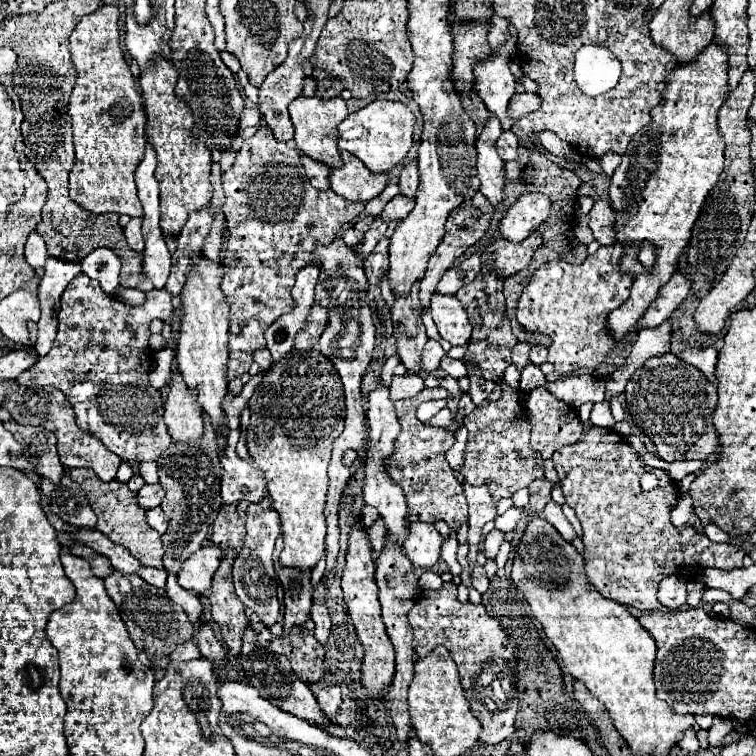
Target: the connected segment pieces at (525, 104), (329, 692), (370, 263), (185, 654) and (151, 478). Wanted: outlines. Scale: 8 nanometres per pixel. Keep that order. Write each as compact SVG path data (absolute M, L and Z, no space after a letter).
M523 92L523 94L513 94L511 102L509 102L509 116L511 118L521 118L525 116L527 112L533 112L541 106L541 98L537 94L529 94L529 92Z
M325 686L315 696L317 696L317 702L319 702L323 714L329 720L335 718L337 710L339 710L339 704L341 704L341 688L339 686Z
M381 238L381 242L373 248L373 252L363 260L369 284L379 284L385 270L389 270L389 252L387 252L387 248L389 248L389 240Z
M189 640L189 642L181 644L181 646L177 646L177 648L173 650L173 654L169 654L169 658L171 658L171 660L175 660L175 662L195 660L195 658L201 658L201 652L199 652L197 644L195 644L193 640Z
M144 461L137 464L137 474L147 482L155 484L157 482L157 464L155 461Z

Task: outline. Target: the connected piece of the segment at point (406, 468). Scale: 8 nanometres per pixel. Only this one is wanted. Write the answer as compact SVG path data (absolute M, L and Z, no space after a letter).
M423 388L417 396L395 402L401 432L397 438L393 458L385 460L385 470L389 470L389 476L403 488L403 494L407 498L407 508L409 508L407 520L415 520L415 522L443 520L447 522L449 528L457 530L459 524L467 522L467 502L465 502L463 486L457 482L457 478L451 472L449 462L445 460L447 450L455 442L455 436L447 428L423 424L415 414L421 402L441 400L447 396L449 392L445 388Z

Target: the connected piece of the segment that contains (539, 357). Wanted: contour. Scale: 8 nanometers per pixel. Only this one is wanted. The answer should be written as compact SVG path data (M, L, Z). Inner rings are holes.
M535 344L535 346L531 346L531 350L529 350L529 360L533 362L533 364L543 364L543 362L547 362L547 348L545 346L541 346L541 344Z

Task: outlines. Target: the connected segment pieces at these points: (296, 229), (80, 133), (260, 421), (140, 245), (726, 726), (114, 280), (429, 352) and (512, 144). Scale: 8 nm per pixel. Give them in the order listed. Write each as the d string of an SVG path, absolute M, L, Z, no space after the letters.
M267 130L257 132L255 136L247 138L237 152L233 168L223 174L223 190L225 190L225 220L229 230L229 246L225 250L223 264L223 282L221 290L229 304L229 370L227 378L233 380L245 374L253 364L253 350L257 346L265 346L265 330L283 314L295 308L295 300L291 288L295 284L295 274L299 268L315 262L311 250L317 240L329 244L339 228L345 222L355 220L365 204L349 202L339 198L333 190L317 190L311 186L309 178L305 178L305 170L301 166L301 154L297 148L289 146L287 142L279 142Z
M101 6L93 14L87 14L71 32L69 50L77 68L77 84L69 98L77 156L69 174L69 196L93 214L117 212L141 216L143 206L137 198L133 172L145 150L147 116L143 112L141 94L135 88L135 78L119 48L117 6Z
M315 348L291 350L273 364L249 402L251 426L247 448L253 462L263 470L269 498L281 516L283 552L279 562L299 570L317 566L325 552L325 494L331 444L343 432L345 396L337 370Z
M131 218L131 222L125 226L125 238L127 238L127 244L135 252L143 252L145 242L143 242L143 234L141 234L141 218Z
M715 716L715 718L713 718L713 726L709 728L709 744L711 744L713 748L721 746L723 738L725 738L727 734L731 734L731 732L733 732L733 722L731 722L729 718Z
M97 248L93 250L83 262L81 262L83 272L89 278L99 280L101 288L105 294L117 294L119 290L119 274L121 274L121 260L117 254L109 248Z
M429 340L425 344L425 350L423 350L423 356L421 356L421 368L423 372L433 372L439 368L439 362L441 358L445 356L441 344L437 340Z
M505 130L499 140L497 140L497 152L499 156L507 162L507 160L515 160L517 158L517 146L519 146L519 138L511 132L511 130Z

